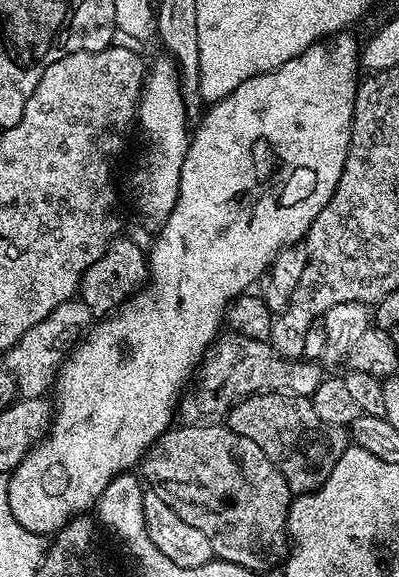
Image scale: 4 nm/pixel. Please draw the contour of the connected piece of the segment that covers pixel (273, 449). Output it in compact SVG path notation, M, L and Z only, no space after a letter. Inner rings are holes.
M258 393L238 401L227 413L227 428L245 439L253 439L261 451L281 471L292 494L314 493L329 479L337 459L349 444L348 430L341 426L326 425L317 417L310 397L294 397L280 393Z

